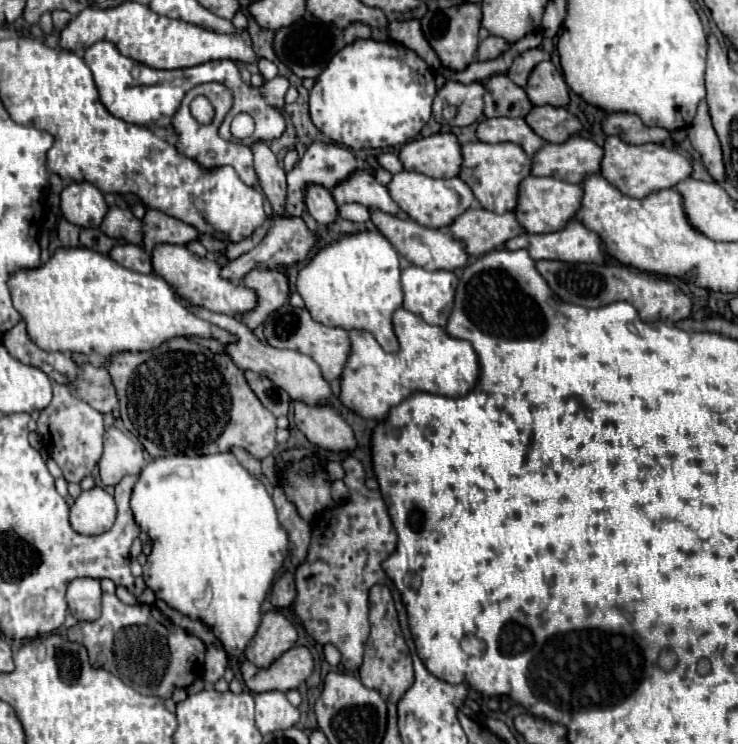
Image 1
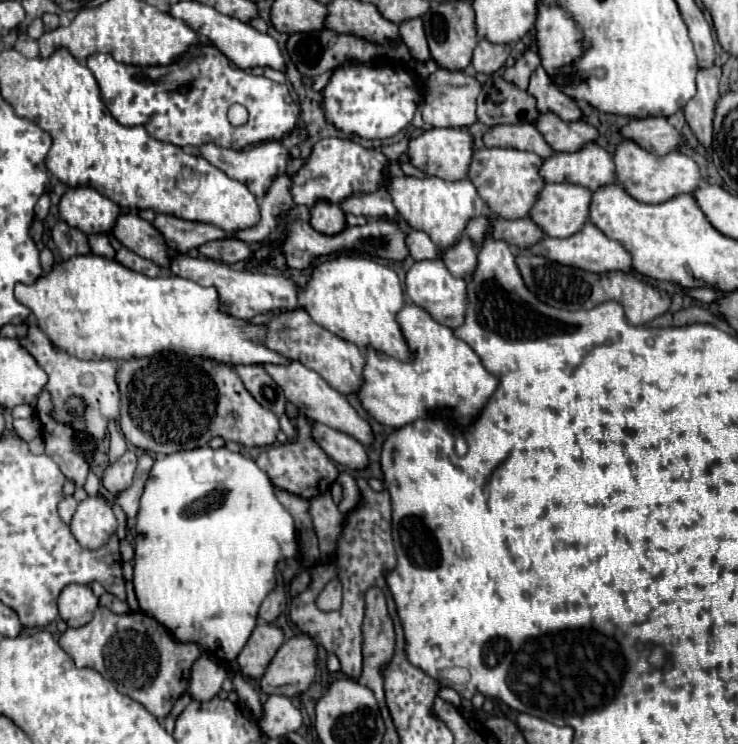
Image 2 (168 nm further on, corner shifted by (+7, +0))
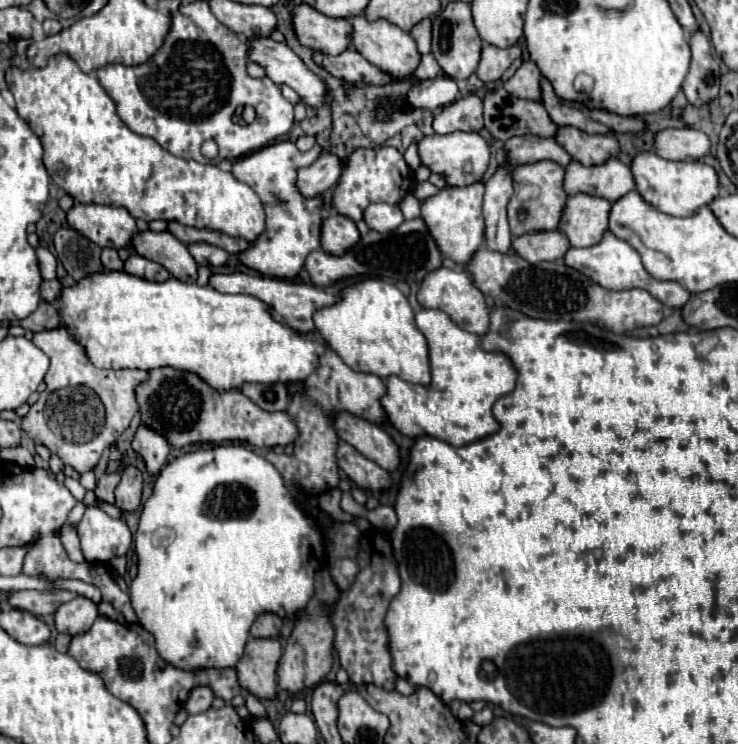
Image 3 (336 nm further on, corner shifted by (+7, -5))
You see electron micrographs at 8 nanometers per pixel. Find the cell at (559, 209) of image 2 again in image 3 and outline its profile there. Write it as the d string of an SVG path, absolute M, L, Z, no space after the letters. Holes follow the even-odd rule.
M577 193L569 195L561 213L559 233L563 233L573 247L589 247L601 241L607 231L611 203L601 197Z

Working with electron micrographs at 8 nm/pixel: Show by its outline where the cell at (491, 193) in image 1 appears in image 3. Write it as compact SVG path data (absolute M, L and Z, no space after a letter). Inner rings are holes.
M537 161L529 165L515 165L511 169L513 175L513 197L509 199L509 227L511 235L523 235L533 231L555 231L563 205L565 205L565 191L561 187L563 167L553 161Z

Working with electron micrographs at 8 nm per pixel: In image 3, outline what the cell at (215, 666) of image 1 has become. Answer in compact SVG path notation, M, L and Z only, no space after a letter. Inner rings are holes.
M195 687L191 693L189 693L189 699L185 703L185 709L187 713L203 713L211 707L215 695L211 691L211 687Z

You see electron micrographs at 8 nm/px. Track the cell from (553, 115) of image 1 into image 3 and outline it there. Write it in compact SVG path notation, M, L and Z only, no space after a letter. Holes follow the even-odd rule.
M559 127L555 141L573 157L573 161L583 165L603 163L619 151L619 143L613 135L589 135L575 127Z

